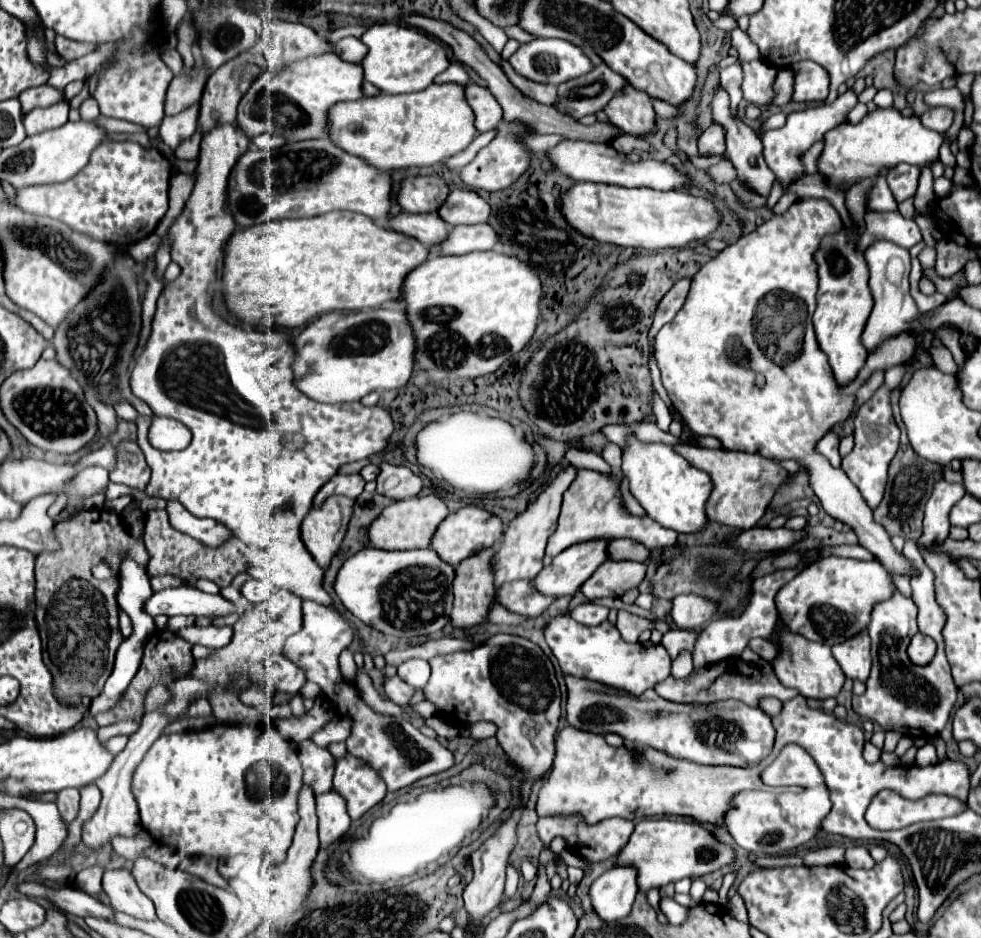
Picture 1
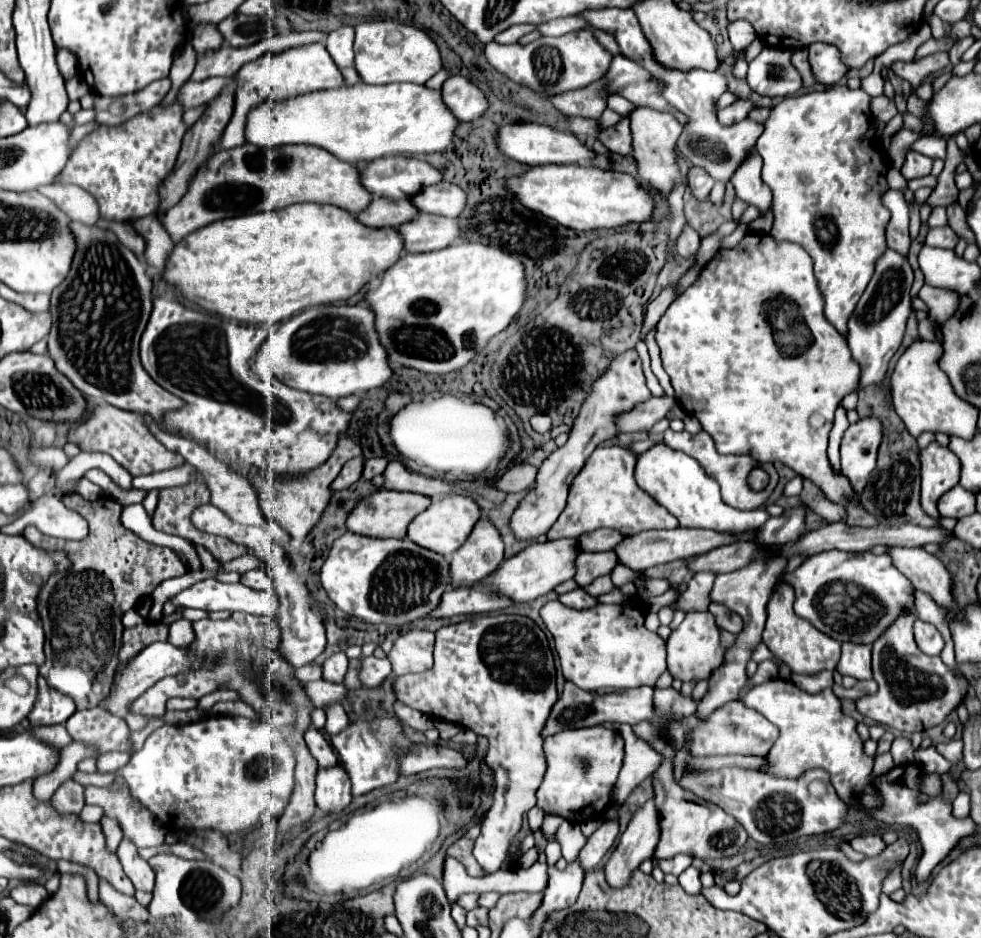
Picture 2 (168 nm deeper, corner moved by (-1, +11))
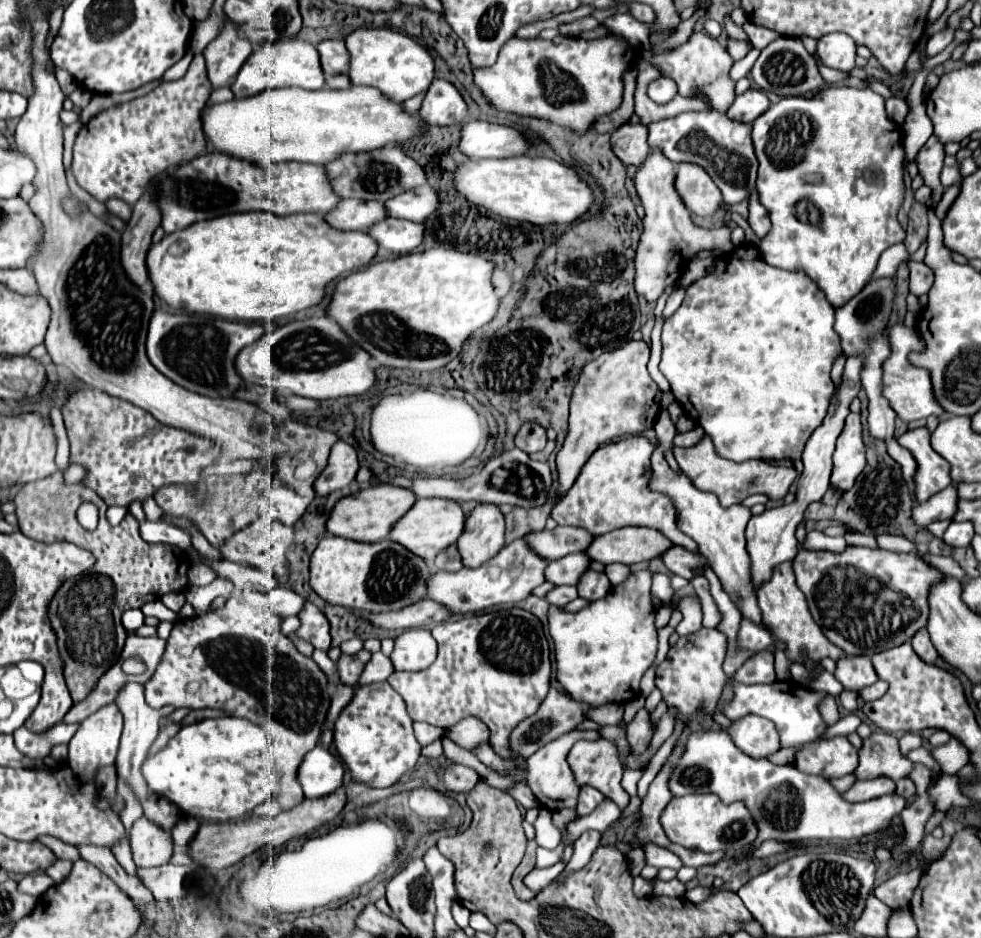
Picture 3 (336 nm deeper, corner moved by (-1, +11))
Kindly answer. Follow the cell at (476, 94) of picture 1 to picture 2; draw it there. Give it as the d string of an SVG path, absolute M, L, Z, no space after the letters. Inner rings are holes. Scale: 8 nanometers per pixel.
M460 75L448 77L444 81L442 101L458 121L474 121L488 109L484 93Z

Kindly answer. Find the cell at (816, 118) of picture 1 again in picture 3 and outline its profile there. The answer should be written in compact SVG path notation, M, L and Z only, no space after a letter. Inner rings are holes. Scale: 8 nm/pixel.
M824 87L822 91L814 93L812 97L786 97L772 105L766 113L762 113L754 123L752 123L752 139L754 139L754 149L758 157L758 193L762 205L766 205L770 219L772 219L772 229L766 237L760 239L760 255L766 263L780 267L780 269L800 269L806 275L810 275L818 287L826 293L826 299L830 301L832 307L842 307L846 305L856 293L862 291L862 287L870 281L872 273L876 271L880 255L894 243L902 243L906 237L906 231L896 219L896 213L902 205L904 197L904 181L902 181L902 159L904 159L904 149L902 149L902 129L888 119L886 107L884 107L884 97L870 91L870 89L854 89L854 87Z

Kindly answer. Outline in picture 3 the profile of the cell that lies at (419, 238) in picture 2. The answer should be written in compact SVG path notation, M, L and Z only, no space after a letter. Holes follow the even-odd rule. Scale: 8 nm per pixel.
M388 217L376 223L368 233L378 241L380 247L386 247L398 255L406 255L424 243L426 231L428 229L424 223Z

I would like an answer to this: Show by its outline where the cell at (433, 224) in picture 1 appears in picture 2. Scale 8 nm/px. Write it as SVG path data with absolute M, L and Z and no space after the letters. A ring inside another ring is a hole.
M374 197L368 207L354 215L356 221L368 227L398 227L402 221L410 221L418 209L410 205L410 201L390 201L382 197Z

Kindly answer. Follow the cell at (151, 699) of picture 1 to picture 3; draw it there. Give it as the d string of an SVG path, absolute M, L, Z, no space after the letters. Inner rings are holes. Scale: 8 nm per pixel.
M230 597L220 611L208 613L204 617L178 619L168 637L162 663L158 665L152 679L144 685L144 695L146 703L154 709L162 709L164 705L174 705L176 709L216 707L236 717L246 717L254 723L260 723L272 741L276 767L282 773L278 803L286 811L304 801L302 785L298 785L298 765L302 765L306 753L316 747L318 733L330 707L330 699L326 693L324 673L312 659L300 655L294 643L286 635L282 635L280 623L282 619L276 613L240 605L234 597Z

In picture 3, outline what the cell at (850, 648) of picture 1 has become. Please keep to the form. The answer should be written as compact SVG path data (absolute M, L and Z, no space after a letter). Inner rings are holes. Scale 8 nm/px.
M842 657L836 663L836 679L844 685L844 689L860 691L862 687L868 687L878 681L878 675L874 673L870 657Z

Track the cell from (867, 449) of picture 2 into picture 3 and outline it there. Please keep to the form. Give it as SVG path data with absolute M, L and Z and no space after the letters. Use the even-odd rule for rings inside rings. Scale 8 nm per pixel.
M850 413L846 417L846 425L836 443L834 453L834 469L832 469L832 485L838 485L842 491L854 487L858 473L866 467L866 445L862 439L862 423L860 415Z

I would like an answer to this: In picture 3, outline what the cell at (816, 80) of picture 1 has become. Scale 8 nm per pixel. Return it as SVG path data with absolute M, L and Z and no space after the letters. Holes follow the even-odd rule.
M830 33L818 39L818 59L830 69L850 73L856 67L856 43L844 33Z

